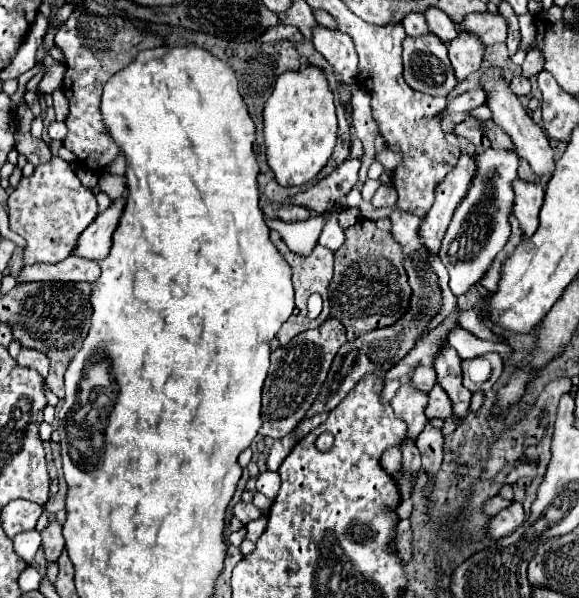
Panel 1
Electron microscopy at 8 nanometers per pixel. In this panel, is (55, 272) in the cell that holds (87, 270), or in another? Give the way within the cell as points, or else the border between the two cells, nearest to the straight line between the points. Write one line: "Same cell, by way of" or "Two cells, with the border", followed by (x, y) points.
Same cell, by way of (71, 261)

